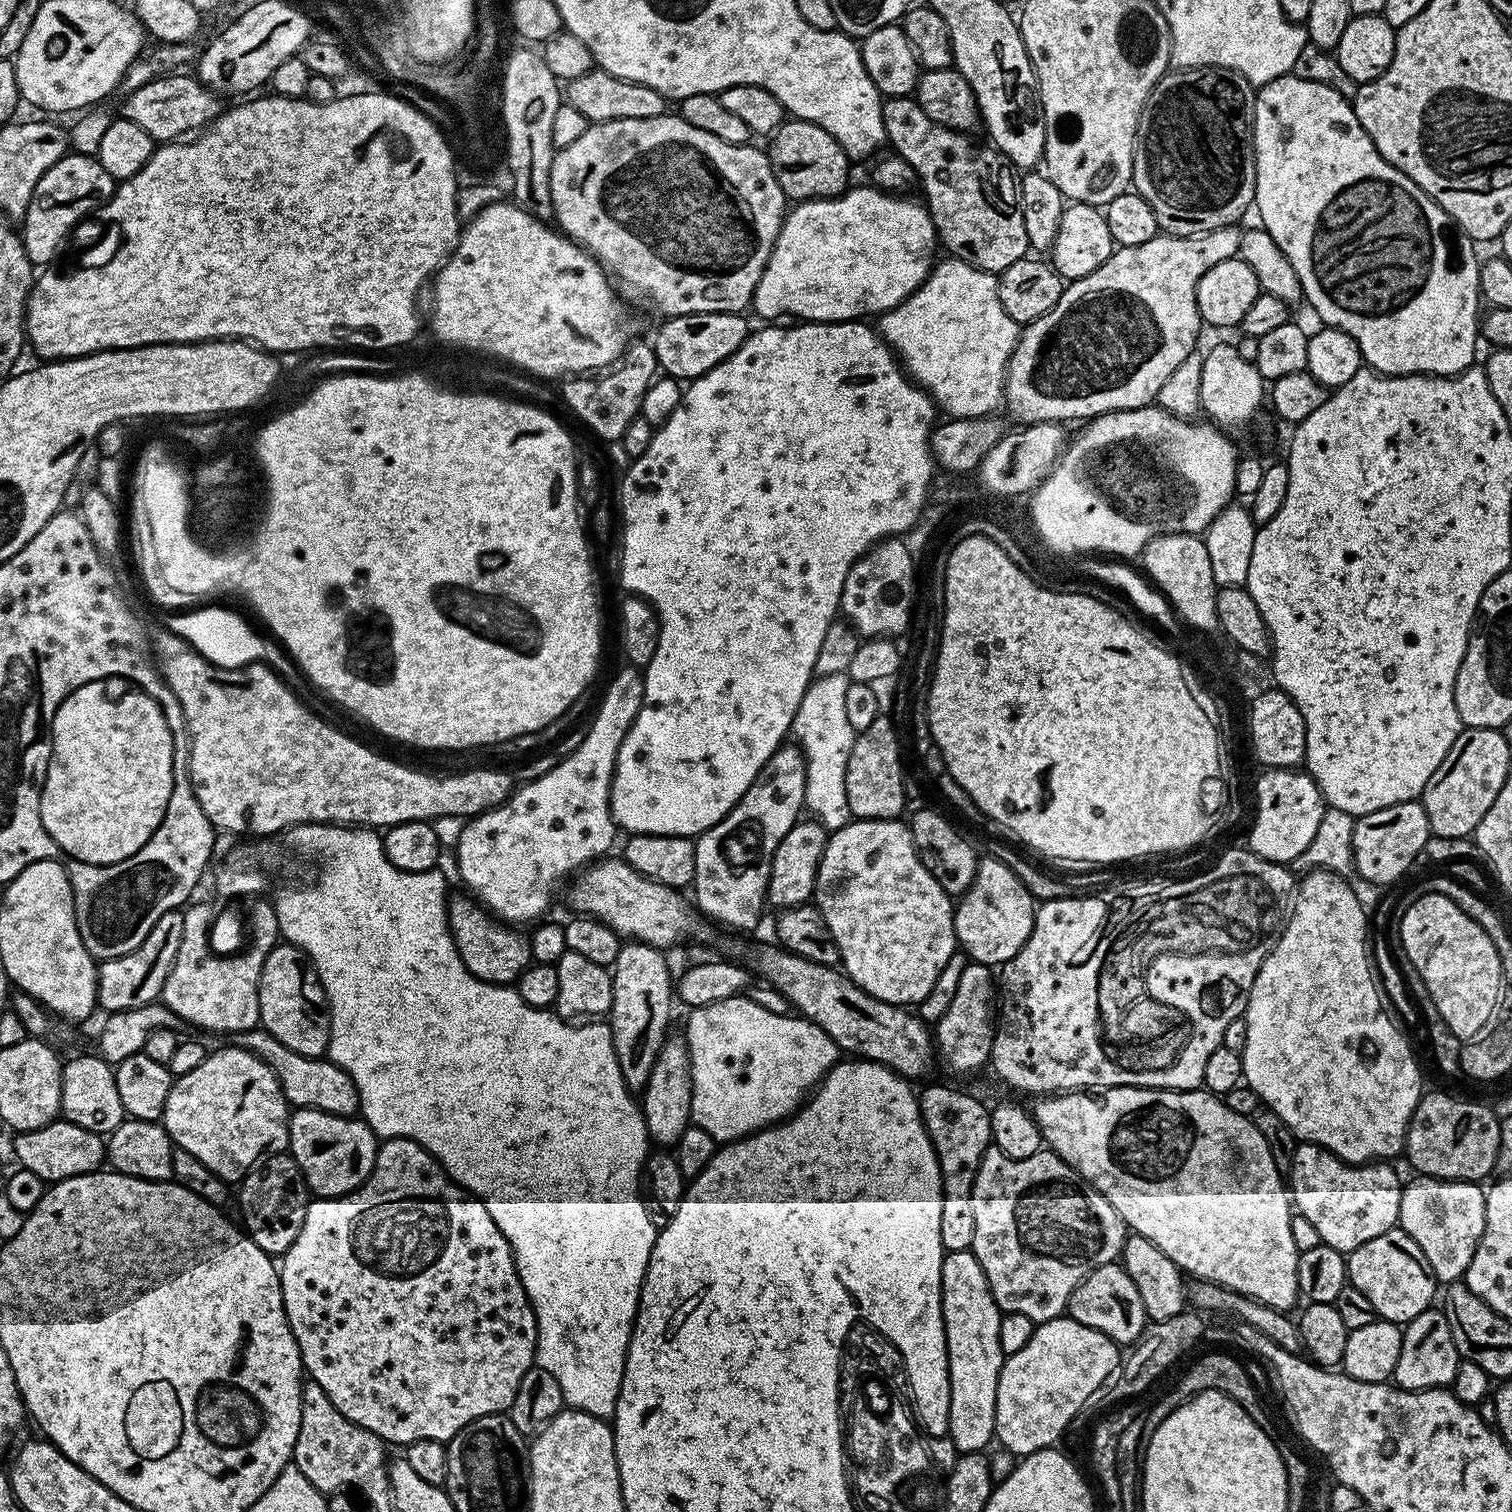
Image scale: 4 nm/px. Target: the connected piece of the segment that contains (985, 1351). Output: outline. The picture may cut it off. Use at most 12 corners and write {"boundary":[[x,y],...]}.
{"boundary":[[970,1250],[942,1262],[948,1435],[983,1453],[1005,1355]]}

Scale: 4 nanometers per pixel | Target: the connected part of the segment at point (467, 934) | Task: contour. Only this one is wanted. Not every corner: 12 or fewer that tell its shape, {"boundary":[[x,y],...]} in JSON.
{"boundary":[[471,895],[447,901],[458,954],[482,982],[515,985],[532,941]]}

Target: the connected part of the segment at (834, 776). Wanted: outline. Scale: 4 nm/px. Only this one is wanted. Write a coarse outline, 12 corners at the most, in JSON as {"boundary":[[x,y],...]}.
{"boundary":[[843,672],[813,679],[790,729],[805,807],[830,832],[852,818],[845,770],[857,737]]}

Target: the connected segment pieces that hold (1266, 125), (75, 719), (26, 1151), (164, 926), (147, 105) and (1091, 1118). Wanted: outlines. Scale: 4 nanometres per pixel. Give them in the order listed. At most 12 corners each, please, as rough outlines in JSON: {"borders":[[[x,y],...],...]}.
{"borders":[[[1330,85],[1256,94],[1255,211],[1383,376],[1473,367],[1481,257]],[[144,692],[61,702],[43,828],[90,865],[132,857],[173,793]],[[63,1118],[15,1133],[46,1182],[101,1171],[106,1140]],[[183,911],[162,914],[142,946],[99,961],[105,1013],[161,999]],[[195,75],[131,89],[119,115],[154,142],[211,124],[221,97]],[[1064,1090],[1040,1139],[1181,1273],[1287,1313],[1294,1205],[1207,1090]]]}

